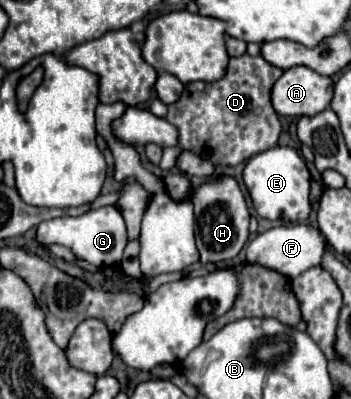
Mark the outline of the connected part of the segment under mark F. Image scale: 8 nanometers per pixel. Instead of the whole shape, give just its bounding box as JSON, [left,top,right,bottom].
[247,224,325,278]

